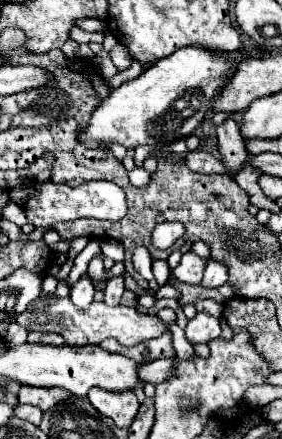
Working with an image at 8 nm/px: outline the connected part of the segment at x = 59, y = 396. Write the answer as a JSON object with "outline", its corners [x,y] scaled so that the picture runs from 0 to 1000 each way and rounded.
{"outline":[[[121,879],[71,884],[71,916],[113,920],[142,934],[170,934],[170,929],[199,925],[206,916],[227,916],[248,907],[255,907],[255,897],[220,884],[121,884]]]}

